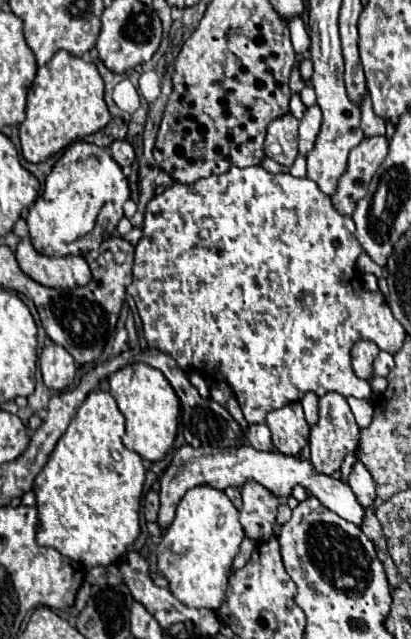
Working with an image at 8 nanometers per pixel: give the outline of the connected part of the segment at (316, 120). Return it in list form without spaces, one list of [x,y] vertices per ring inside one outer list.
[[[315,104],[305,110],[299,124],[299,152],[301,154],[307,154],[313,148],[319,128],[321,128],[321,108]]]

